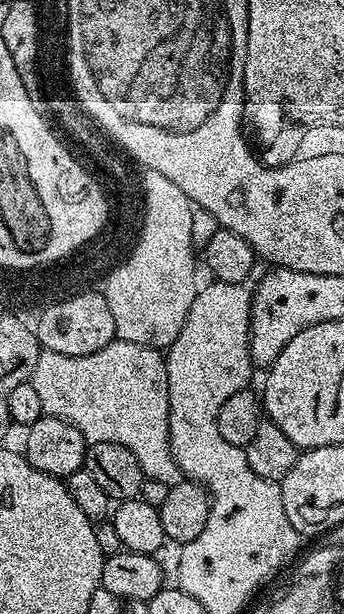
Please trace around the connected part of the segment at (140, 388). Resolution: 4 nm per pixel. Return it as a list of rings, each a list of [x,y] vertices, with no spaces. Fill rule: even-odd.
[[[119,339],[102,347],[102,351],[94,351],[94,355],[58,355],[58,351],[46,349],[38,355],[38,363],[30,380],[47,416],[57,417],[78,427],[88,445],[118,443],[118,447],[134,451],[134,459],[138,459],[138,467],[142,467],[145,478],[158,479],[158,483],[166,483],[171,487],[185,480],[185,476],[170,451],[164,358],[161,350]]]

